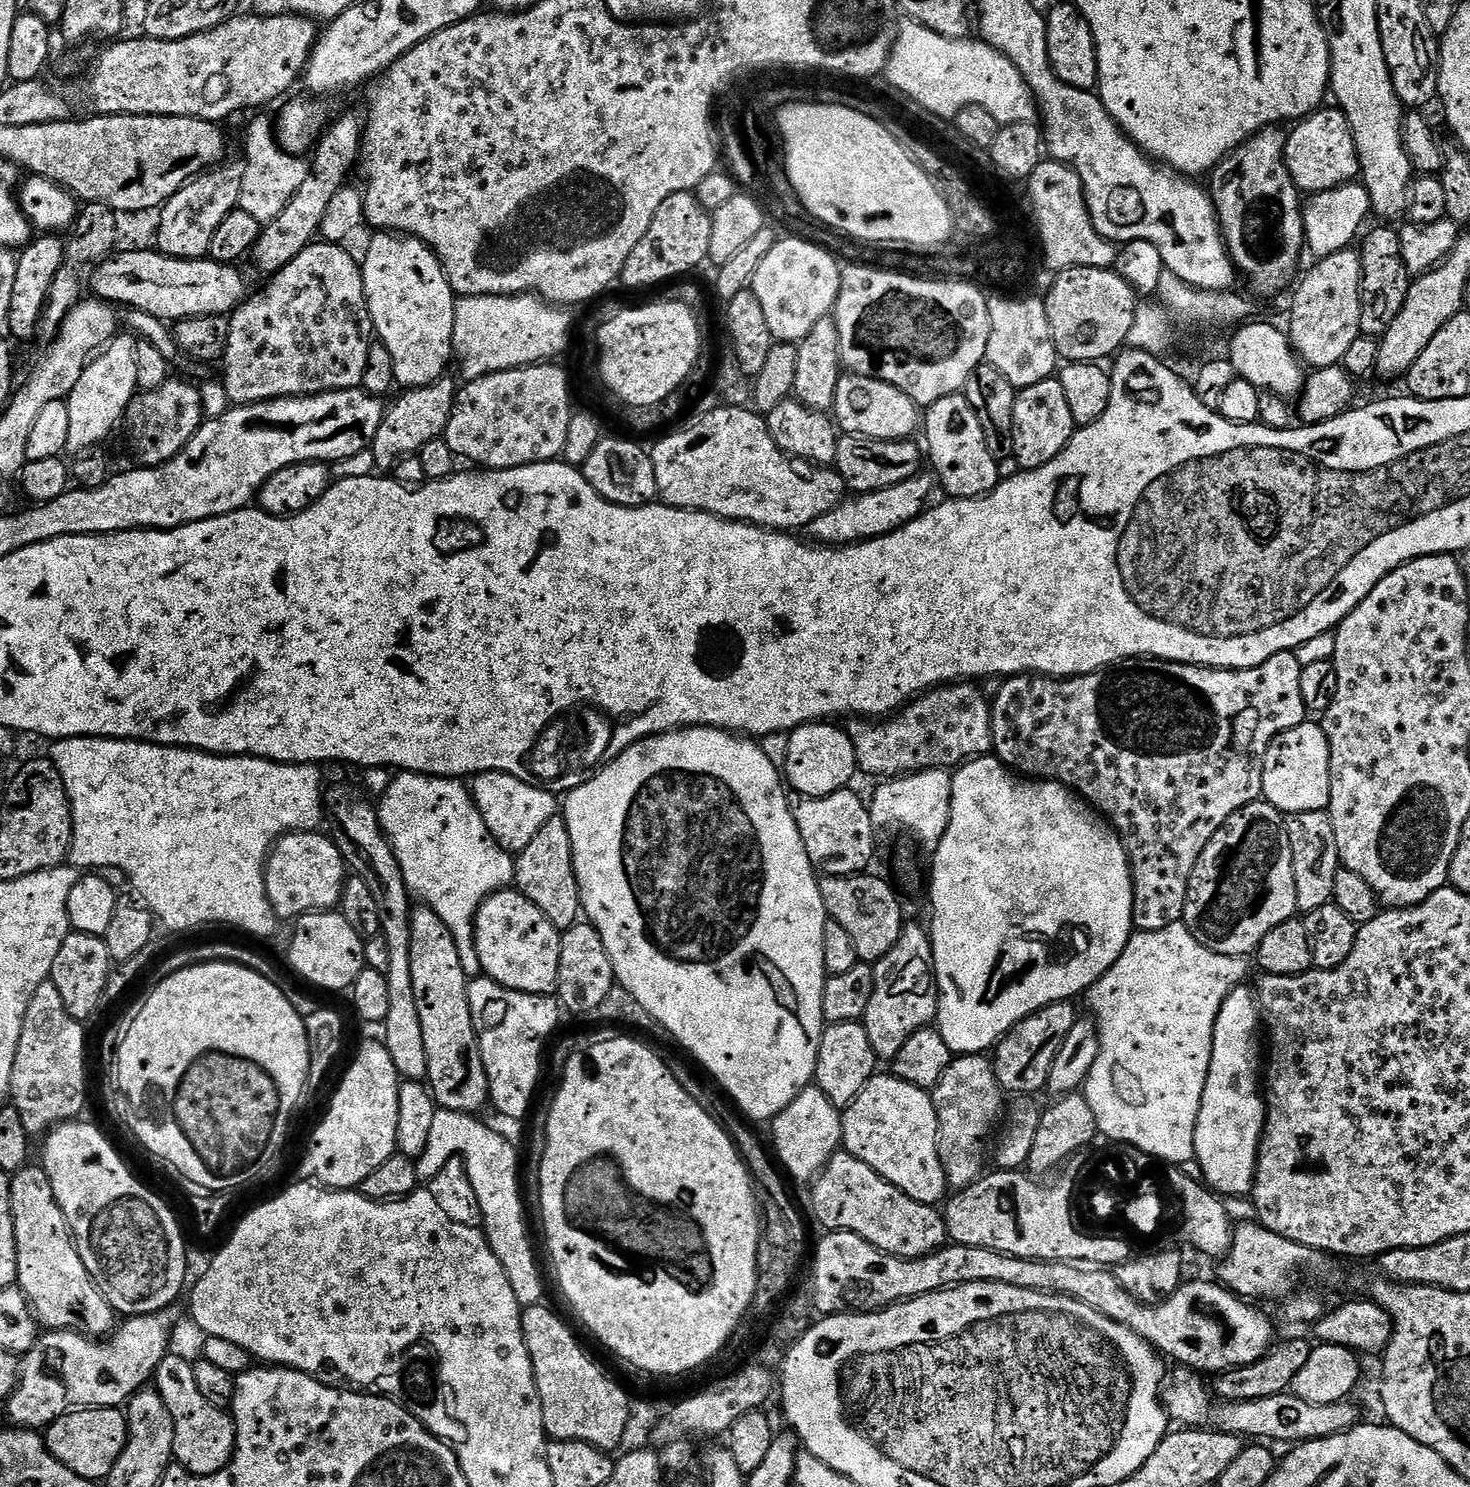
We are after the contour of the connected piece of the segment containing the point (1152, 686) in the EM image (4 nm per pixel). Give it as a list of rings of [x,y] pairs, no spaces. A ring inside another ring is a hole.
[[[1295,651],[1279,652],[1274,654],[1266,662],[1262,662],[1253,668],[1201,668],[1199,664],[1175,664],[1169,660],[1154,660],[1151,658],[1137,658],[1127,662],[1121,662],[1111,668],[1102,668],[1098,672],[1091,672],[1085,676],[1070,676],[1067,678],[1057,678],[1054,676],[1038,676],[1035,674],[1025,674],[1022,676],[1014,676],[1005,679],[1002,690],[998,696],[991,701],[992,705],[992,752],[997,760],[1003,762],[1007,768],[1012,769],[1013,773],[1019,774],[1025,778],[1039,778],[1041,780],[1057,780],[1060,784],[1065,784],[1067,788],[1075,790],[1083,799],[1087,800],[1109,824],[1112,825],[1114,831],[1120,836],[1120,841],[1126,846],[1128,851],[1128,860],[1132,864],[1132,885],[1134,886],[1134,910],[1132,911],[1132,923],[1136,932],[1157,932],[1158,930],[1166,930],[1166,926],[1181,923],[1184,919],[1184,907],[1186,906],[1186,894],[1190,886],[1190,877],[1194,874],[1194,866],[1198,862],[1198,858],[1202,854],[1202,850],[1206,850],[1206,846],[1210,842],[1210,838],[1214,838],[1214,834],[1218,834],[1218,830],[1223,826],[1229,818],[1238,810],[1242,810],[1246,806],[1250,806],[1255,800],[1261,799],[1264,795],[1262,790],[1262,766],[1264,765],[1264,755],[1270,746],[1270,742],[1274,742],[1276,736],[1281,736],[1286,730],[1290,730],[1294,726],[1305,723],[1306,717],[1309,715],[1306,706],[1302,702],[1302,666],[1298,662]]]

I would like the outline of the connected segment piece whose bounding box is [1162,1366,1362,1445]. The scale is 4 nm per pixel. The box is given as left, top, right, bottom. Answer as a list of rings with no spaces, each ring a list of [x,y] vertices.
[[[1176,1366],[1167,1373],[1162,1388],[1164,1409],[1177,1425],[1192,1430],[1204,1430],[1211,1426],[1217,1432],[1229,1432],[1241,1438],[1255,1438],[1260,1442],[1274,1439],[1303,1444],[1306,1440],[1321,1440],[1327,1436],[1336,1436],[1339,1432],[1348,1432],[1361,1423],[1362,1416],[1352,1402],[1339,1404],[1315,1404],[1304,1402],[1302,1398],[1283,1392],[1270,1398],[1257,1400],[1220,1400],[1214,1399],[1211,1387],[1204,1385],[1205,1377],[1193,1372],[1191,1368]]]

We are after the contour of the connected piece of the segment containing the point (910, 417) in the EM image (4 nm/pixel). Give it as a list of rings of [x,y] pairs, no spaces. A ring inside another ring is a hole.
[[[841,375],[835,412],[839,431],[849,436],[865,436],[867,440],[907,440],[918,432],[918,406],[902,390],[874,378]]]

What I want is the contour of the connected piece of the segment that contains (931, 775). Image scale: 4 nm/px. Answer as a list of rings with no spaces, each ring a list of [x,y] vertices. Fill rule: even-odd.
[[[935,768],[885,779],[881,783],[884,785],[873,794],[872,800],[870,796],[873,824],[880,830],[901,828],[904,832],[913,832],[928,850],[934,850],[942,842],[942,834],[946,834],[946,826],[950,822],[952,778],[951,771]]]

